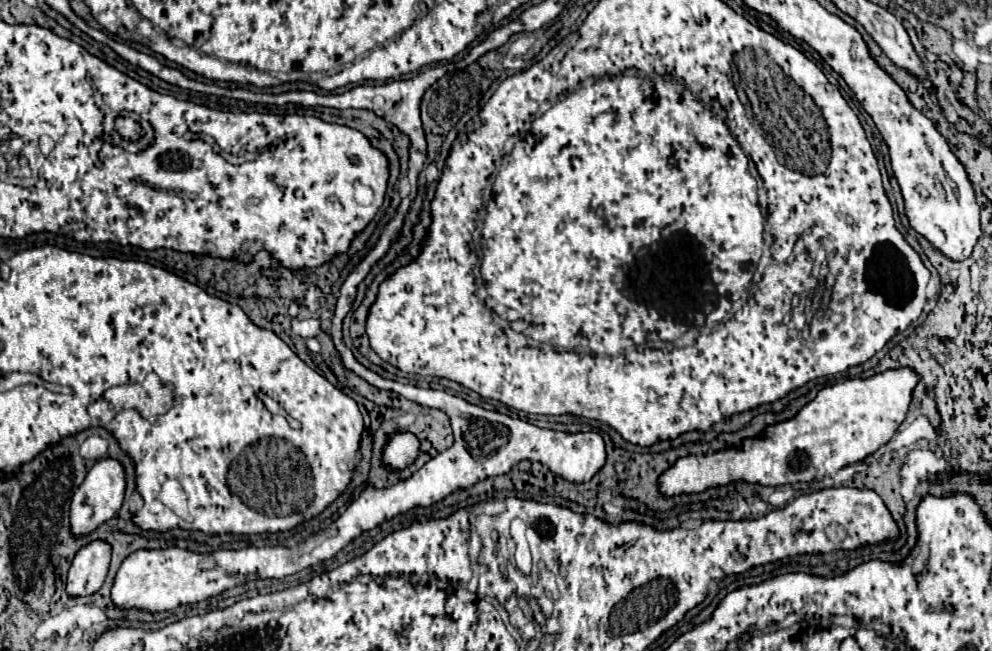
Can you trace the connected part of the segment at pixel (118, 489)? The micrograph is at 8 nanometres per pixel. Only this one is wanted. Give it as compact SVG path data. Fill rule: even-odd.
M103 458L99 462L95 462L95 466L85 476L81 488L77 488L77 492L73 494L73 500L71 500L71 532L75 536L83 536L83 534L89 534L91 530L95 530L97 526L101 526L103 522L111 520L123 504L125 484L127 484L125 482L125 468L119 460Z

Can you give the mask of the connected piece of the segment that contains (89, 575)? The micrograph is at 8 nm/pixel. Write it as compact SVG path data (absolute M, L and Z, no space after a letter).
M97 538L83 546L73 562L67 576L69 596L89 596L101 588L105 582L111 562L111 544Z

